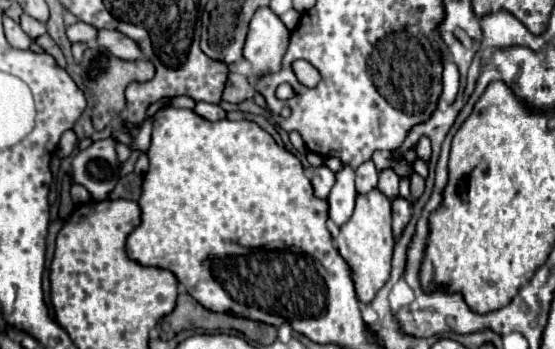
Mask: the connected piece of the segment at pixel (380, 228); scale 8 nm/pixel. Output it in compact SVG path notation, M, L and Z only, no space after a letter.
M378 189L370 191L368 195L358 195L356 209L354 209L350 221L340 227L336 247L352 269L358 299L364 305L370 305L370 301L374 299L378 289L390 279L390 269L392 269L390 263L392 263L392 249L394 249L390 201Z

